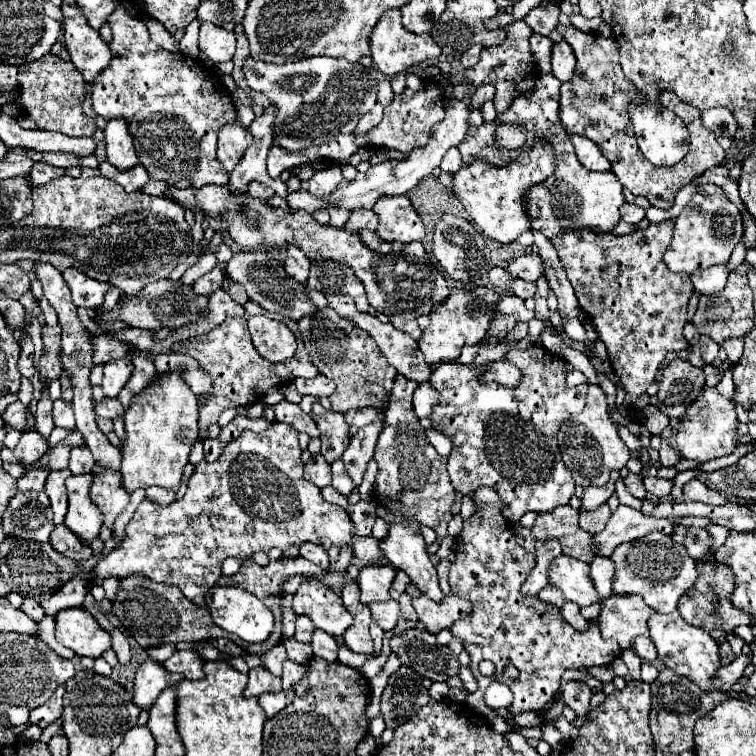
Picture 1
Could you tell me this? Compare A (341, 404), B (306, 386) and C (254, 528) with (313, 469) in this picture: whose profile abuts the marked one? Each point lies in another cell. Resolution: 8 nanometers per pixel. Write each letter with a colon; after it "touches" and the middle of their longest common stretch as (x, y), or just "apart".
A: apart
B: apart
C: touches (309, 480)

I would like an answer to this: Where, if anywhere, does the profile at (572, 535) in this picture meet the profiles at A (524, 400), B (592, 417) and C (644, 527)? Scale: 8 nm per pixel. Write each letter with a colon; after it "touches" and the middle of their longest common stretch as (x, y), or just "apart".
A: touches (554, 509)
B: apart
C: touches (595, 545)

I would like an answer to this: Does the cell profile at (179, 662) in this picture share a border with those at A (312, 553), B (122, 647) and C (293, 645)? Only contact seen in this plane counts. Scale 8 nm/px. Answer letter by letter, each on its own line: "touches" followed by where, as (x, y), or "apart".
A: apart
B: apart
C: apart

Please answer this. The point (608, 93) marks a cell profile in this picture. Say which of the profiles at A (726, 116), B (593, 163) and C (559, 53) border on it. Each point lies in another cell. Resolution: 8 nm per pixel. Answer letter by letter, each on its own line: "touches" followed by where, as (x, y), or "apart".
A: touches (705, 125)
B: touches (597, 145)
C: touches (575, 60)

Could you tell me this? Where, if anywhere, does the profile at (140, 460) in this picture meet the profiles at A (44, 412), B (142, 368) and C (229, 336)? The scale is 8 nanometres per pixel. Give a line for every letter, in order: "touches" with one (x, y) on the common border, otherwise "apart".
A: apart
B: touches (146, 385)
C: touches (197, 421)

